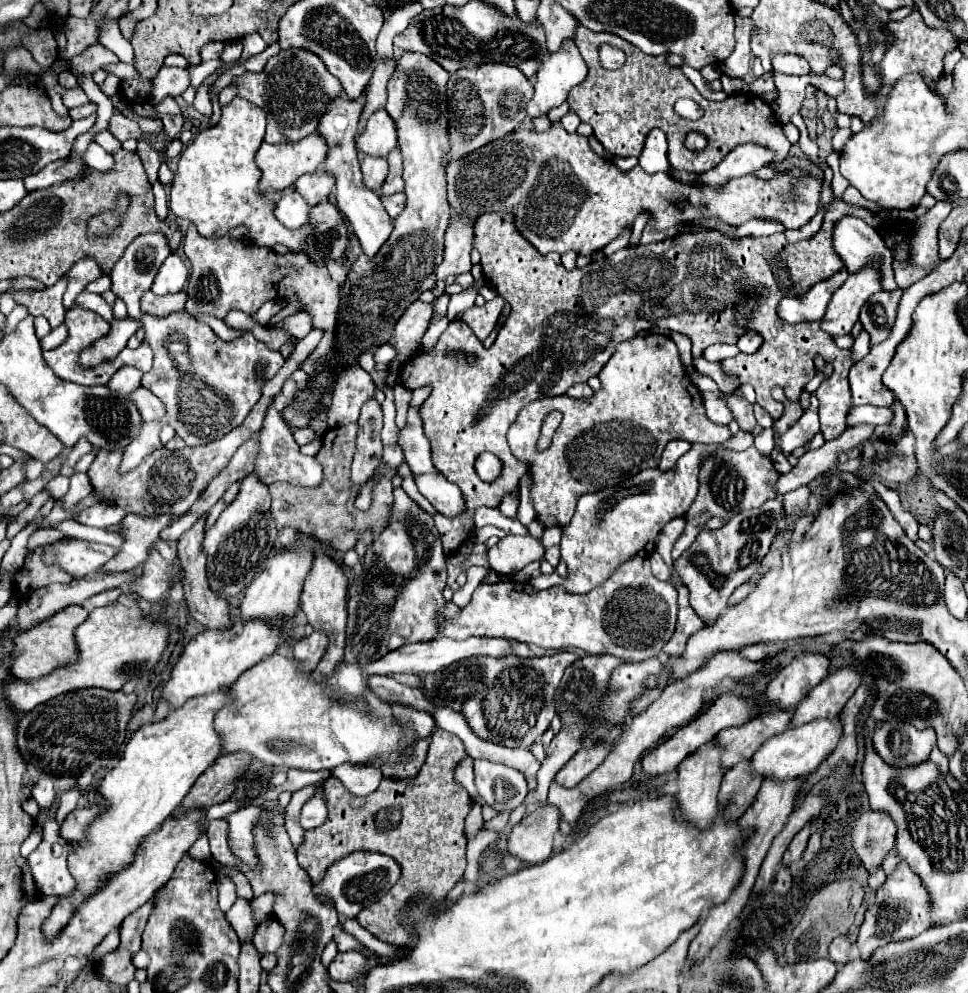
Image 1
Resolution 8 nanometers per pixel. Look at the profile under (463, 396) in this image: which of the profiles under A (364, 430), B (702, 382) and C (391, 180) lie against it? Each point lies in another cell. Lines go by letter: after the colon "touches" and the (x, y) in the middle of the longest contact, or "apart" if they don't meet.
A: apart
B: touches (711, 379)
C: apart

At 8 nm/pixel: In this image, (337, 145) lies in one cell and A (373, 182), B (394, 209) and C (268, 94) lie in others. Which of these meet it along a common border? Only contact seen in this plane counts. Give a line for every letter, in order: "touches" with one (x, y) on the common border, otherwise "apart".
A: touches (361, 178)
B: touches (386, 210)
C: touches (324, 109)

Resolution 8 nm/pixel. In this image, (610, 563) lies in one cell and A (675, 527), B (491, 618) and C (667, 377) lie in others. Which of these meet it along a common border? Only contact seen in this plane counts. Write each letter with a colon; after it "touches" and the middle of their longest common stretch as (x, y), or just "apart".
A: touches (664, 527)
B: touches (579, 593)
C: touches (605, 488)

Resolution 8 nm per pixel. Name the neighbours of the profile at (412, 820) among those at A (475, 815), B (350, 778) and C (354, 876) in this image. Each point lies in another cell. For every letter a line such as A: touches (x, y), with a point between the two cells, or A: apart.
A: touches (464, 822)
B: touches (353, 793)
C: touches (367, 850)

